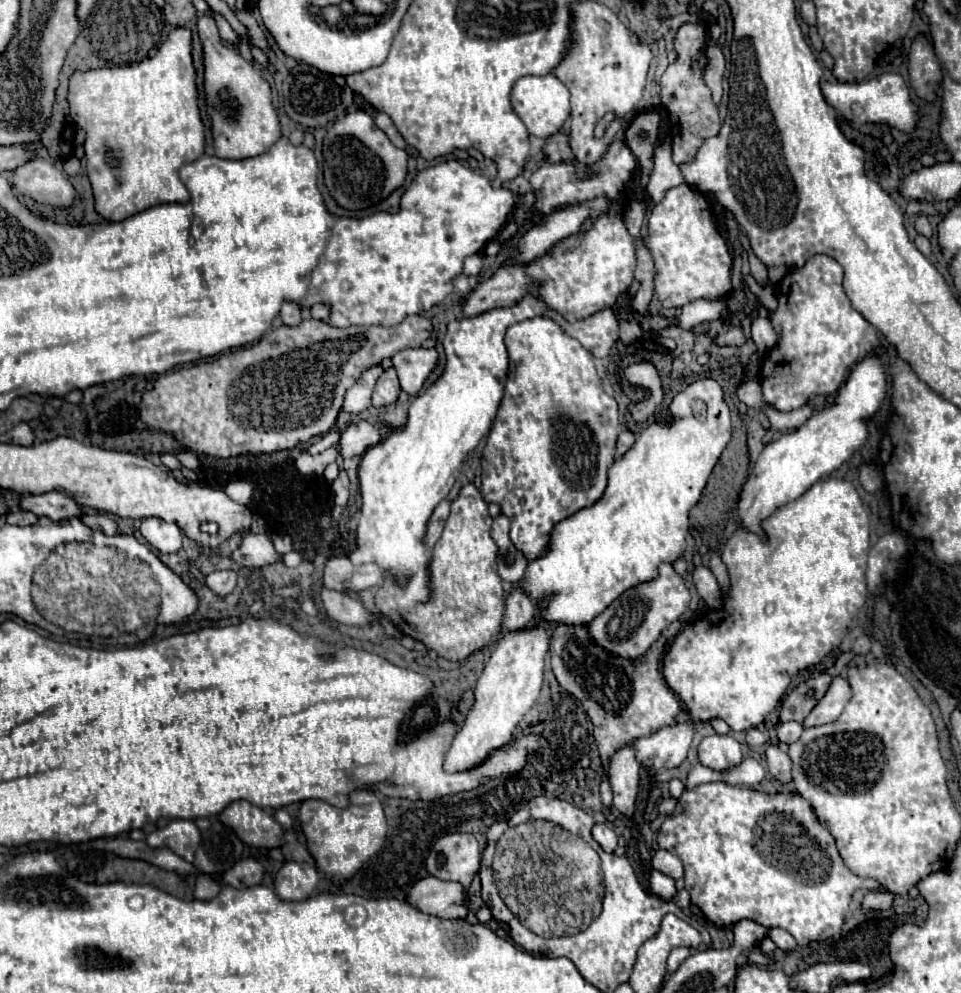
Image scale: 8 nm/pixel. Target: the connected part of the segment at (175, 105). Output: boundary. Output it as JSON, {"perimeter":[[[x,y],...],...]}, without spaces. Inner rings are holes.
{"perimeter":[[[175,27],[167,39],[163,41],[163,45],[157,49],[157,53],[153,57],[147,57],[135,65],[113,65],[113,67],[99,67],[99,69],[89,69],[89,71],[75,71],[69,79],[69,93],[67,93],[67,101],[69,101],[69,113],[71,119],[87,133],[87,149],[85,149],[85,157],[87,157],[87,175],[93,187],[93,195],[95,195],[95,209],[99,215],[103,215],[109,221],[123,221],[125,217],[131,217],[135,213],[141,213],[153,205],[159,203],[187,203],[190,200],[190,194],[185,185],[179,180],[179,167],[189,163],[189,161],[197,161],[203,153],[205,153],[205,127],[203,121],[199,117],[199,103],[197,103],[197,85],[195,85],[195,67],[193,67],[193,37],[191,31],[187,27]]]}

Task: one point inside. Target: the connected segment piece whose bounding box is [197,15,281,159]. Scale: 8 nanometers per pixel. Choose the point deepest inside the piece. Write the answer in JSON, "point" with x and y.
{"point":[245,124]}

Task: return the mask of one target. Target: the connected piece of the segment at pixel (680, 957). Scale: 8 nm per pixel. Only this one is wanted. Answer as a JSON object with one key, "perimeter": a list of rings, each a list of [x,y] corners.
{"perimeter":[[[676,948],[671,951],[667,960],[667,973],[675,973],[681,961],[685,961],[689,955],[693,955],[695,949]]]}

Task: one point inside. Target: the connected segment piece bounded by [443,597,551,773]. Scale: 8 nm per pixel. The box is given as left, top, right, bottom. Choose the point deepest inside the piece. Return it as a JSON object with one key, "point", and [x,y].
{"point":[510,683]}

